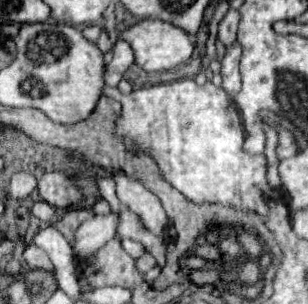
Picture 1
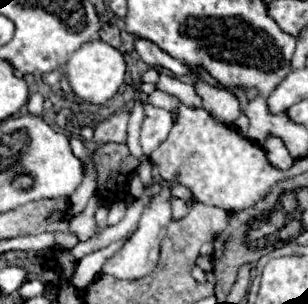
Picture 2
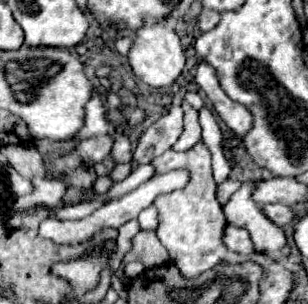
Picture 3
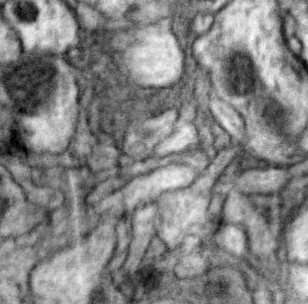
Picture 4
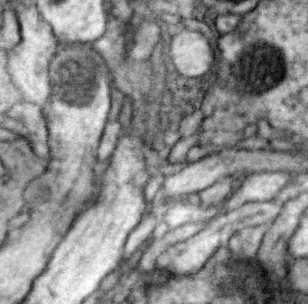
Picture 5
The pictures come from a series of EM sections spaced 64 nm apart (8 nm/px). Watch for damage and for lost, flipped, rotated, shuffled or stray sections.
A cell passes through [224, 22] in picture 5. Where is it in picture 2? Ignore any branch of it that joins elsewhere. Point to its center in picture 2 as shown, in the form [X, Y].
[119, 3]

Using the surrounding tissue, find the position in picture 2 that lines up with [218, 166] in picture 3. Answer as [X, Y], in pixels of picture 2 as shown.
[219, 119]

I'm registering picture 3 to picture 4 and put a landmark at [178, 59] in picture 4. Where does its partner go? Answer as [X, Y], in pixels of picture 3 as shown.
[182, 58]

